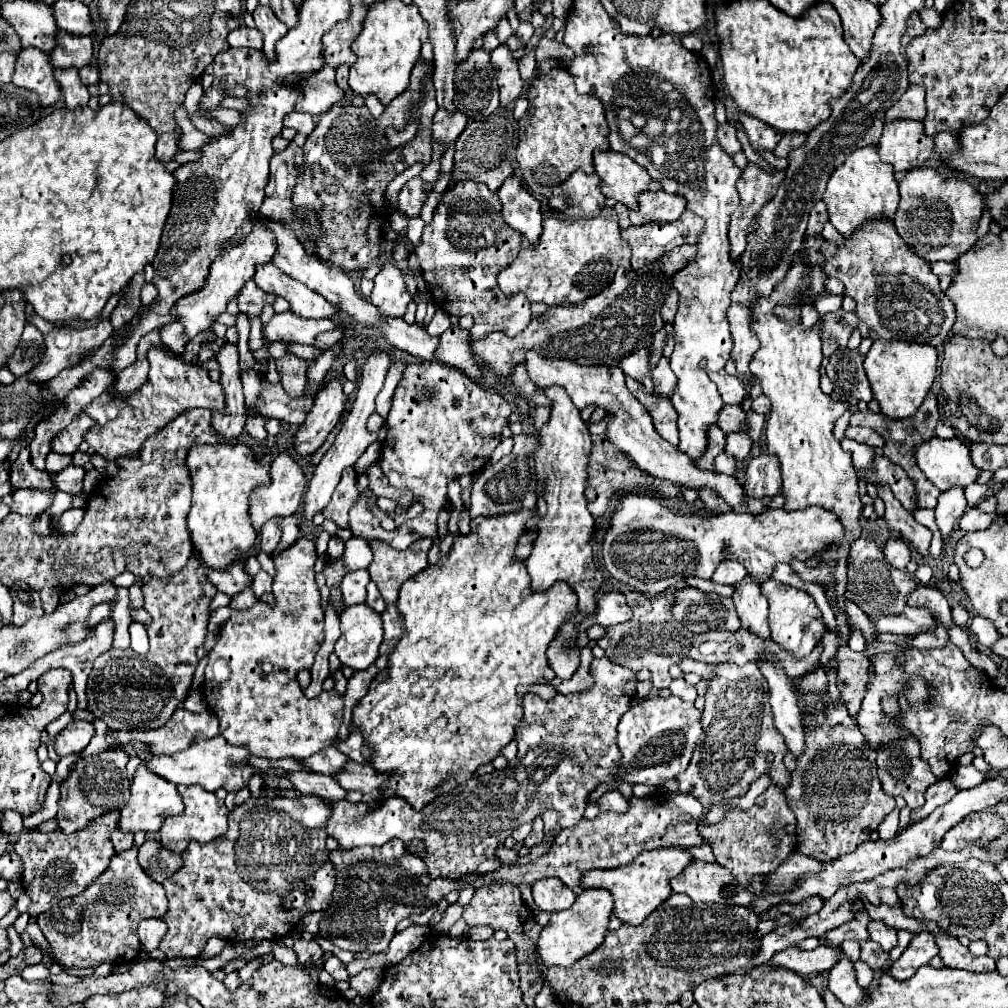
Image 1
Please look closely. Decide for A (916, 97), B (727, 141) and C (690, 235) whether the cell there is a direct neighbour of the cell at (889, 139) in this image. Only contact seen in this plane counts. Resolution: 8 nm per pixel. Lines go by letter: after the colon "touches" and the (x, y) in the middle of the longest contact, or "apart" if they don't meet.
A: touches (903, 118)
B: apart
C: apart

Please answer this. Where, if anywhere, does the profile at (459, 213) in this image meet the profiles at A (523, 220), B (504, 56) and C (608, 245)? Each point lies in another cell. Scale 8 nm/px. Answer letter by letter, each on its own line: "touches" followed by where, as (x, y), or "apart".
A: touches (502, 217)
B: apart
C: touches (503, 270)

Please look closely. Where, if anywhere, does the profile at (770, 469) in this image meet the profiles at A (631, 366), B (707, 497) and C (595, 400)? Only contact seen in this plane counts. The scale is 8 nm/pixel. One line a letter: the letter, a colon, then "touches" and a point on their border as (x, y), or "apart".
A: apart
B: apart
C: touches (746, 495)

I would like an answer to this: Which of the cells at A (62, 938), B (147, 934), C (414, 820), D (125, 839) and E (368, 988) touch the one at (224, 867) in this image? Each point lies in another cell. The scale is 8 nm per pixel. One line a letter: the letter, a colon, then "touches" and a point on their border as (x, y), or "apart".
A: touches (167, 900)
B: touches (165, 932)
C: touches (328, 819)
D: apart
E: apart

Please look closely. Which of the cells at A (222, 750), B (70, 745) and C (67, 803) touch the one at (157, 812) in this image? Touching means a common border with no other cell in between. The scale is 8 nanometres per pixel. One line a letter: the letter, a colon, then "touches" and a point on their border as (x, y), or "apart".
A: touches (158, 774)
B: apart
C: touches (128, 797)

